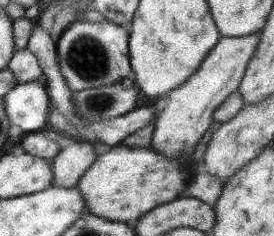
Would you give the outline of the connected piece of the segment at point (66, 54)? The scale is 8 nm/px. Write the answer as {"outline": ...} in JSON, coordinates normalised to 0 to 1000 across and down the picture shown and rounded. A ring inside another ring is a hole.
{"outline":[[[274,81],[226,136],[204,191],[223,314],[270,390],[380,369],[485,318],[471,237],[471,140],[442,102]]]}

